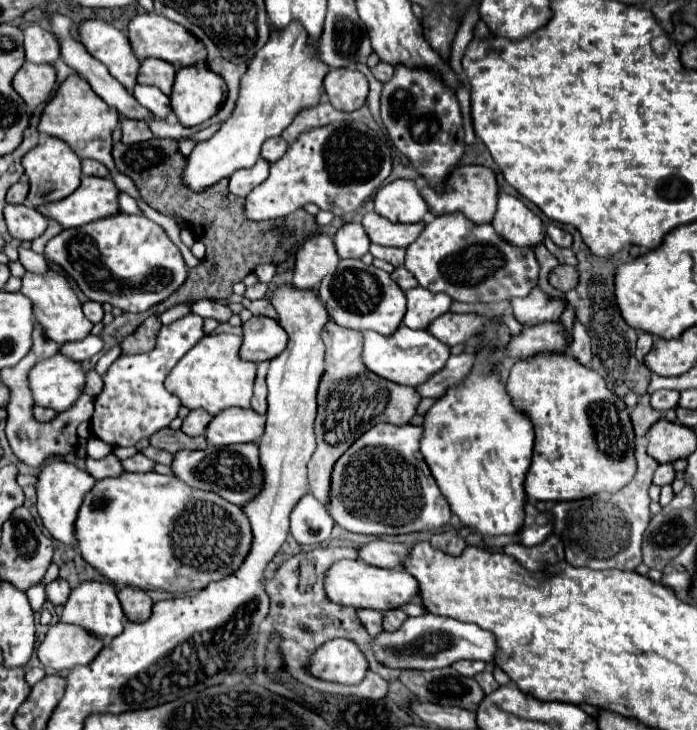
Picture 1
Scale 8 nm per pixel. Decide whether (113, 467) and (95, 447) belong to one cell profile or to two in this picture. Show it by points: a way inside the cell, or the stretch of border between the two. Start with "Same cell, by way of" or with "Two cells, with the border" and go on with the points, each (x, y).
Two cells, with the border (87, 456), (90, 456), (92, 459), (100, 460), (103, 459), (106, 455), (109, 455), (113, 452)

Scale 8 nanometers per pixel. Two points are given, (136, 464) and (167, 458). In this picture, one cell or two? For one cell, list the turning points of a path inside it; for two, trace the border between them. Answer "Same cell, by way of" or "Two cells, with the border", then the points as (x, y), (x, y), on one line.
Two cells, with the border (142, 452), (146, 457), (149, 457), (150, 459), (152, 459), (152, 461), (155, 461), (157, 464)

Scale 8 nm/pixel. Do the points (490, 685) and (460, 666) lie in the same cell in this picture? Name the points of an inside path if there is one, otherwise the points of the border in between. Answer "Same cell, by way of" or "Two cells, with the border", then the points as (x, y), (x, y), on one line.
Two cells, with the border (475, 678), (477, 674), (484, 672), (487, 669), (488, 665)

